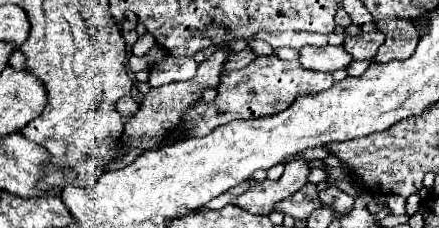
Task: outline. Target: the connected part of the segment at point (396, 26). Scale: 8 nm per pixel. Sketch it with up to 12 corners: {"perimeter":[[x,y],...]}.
{"perimeter":[[373,20],[387,40],[373,64],[403,60],[417,46],[409,20]]}

